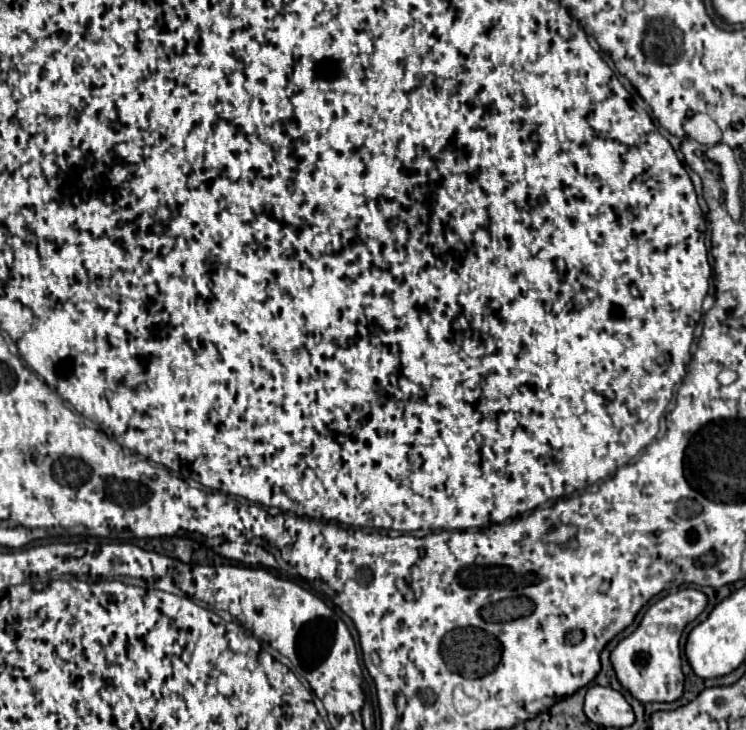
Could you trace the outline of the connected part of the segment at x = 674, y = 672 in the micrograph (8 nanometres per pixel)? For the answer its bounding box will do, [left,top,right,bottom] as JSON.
[610,589,706,703]

